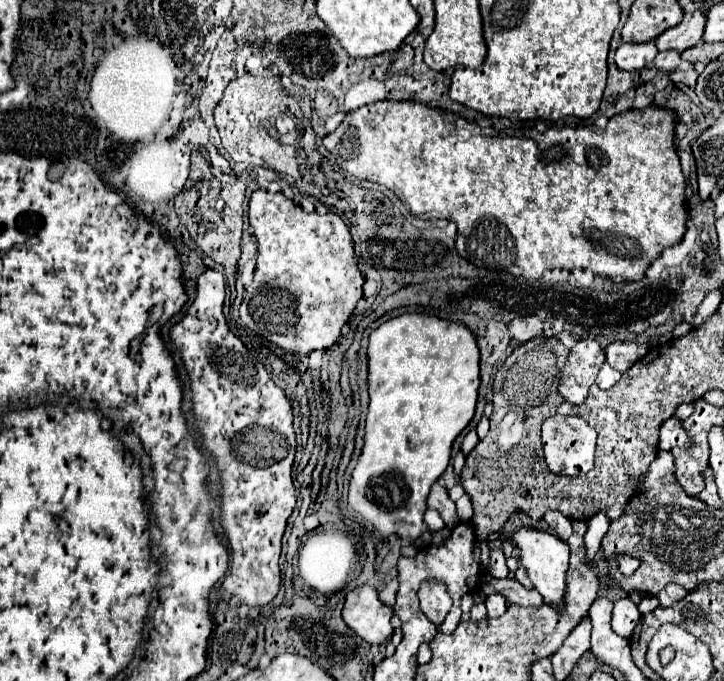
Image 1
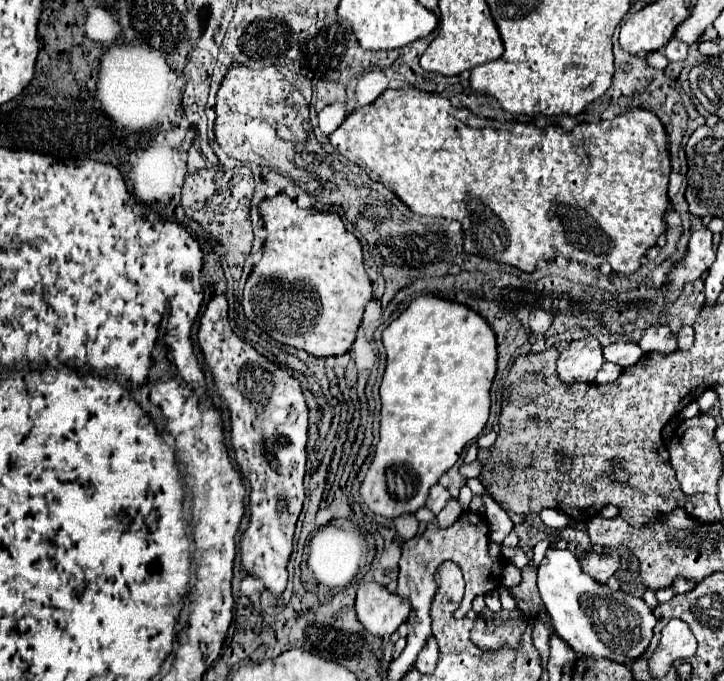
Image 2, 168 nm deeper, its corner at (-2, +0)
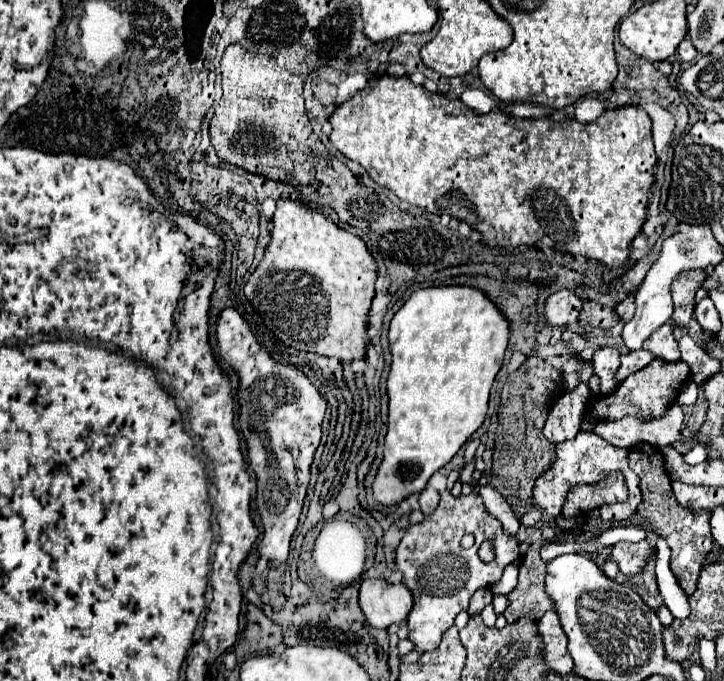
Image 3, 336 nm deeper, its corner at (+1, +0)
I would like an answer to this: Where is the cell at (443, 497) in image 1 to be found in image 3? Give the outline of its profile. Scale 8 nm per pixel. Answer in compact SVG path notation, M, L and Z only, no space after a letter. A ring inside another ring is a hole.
M427 487L427 489L419 495L419 505L421 505L421 511L423 511L425 515L429 515L433 509L437 509L439 499L441 499L441 495L439 495L433 487Z

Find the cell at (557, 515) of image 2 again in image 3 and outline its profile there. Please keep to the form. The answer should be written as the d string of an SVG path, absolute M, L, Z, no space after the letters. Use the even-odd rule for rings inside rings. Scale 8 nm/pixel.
M531 508L519 518L519 522L526 527L532 527L539 522L541 518L542 511L537 508Z

